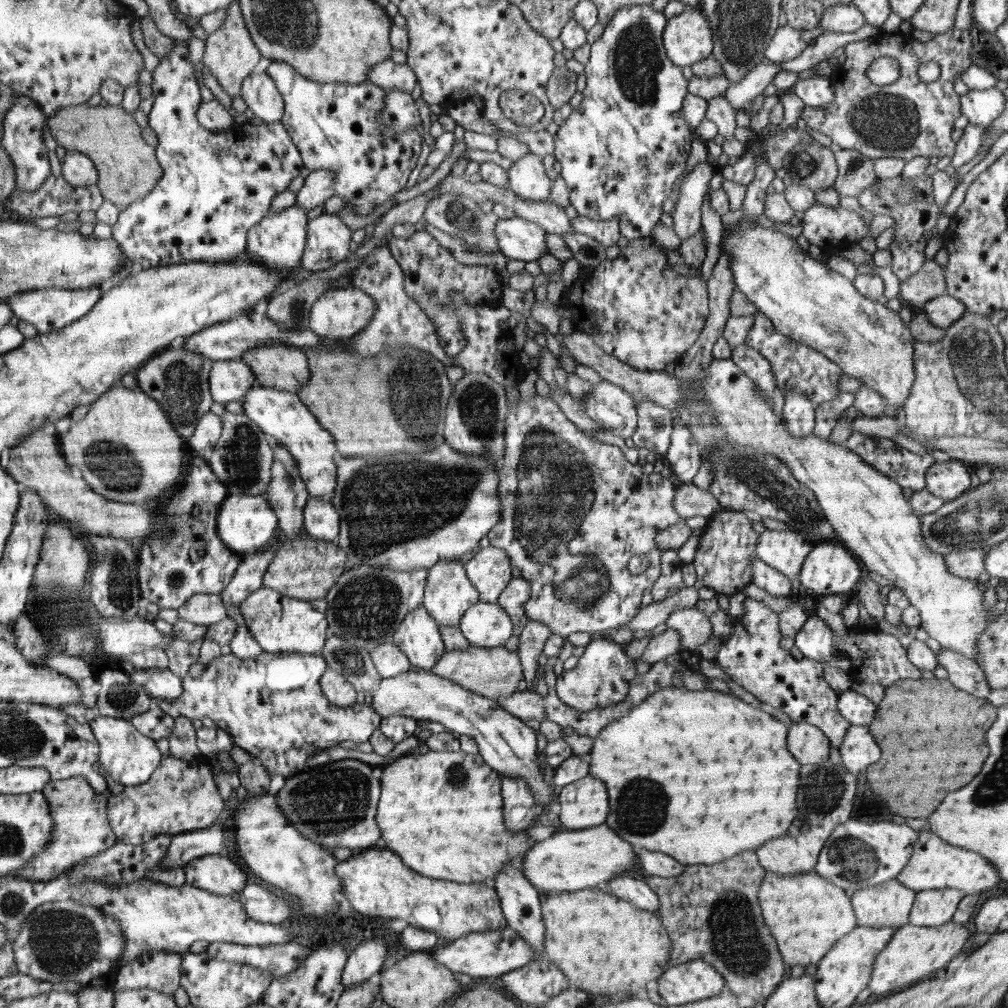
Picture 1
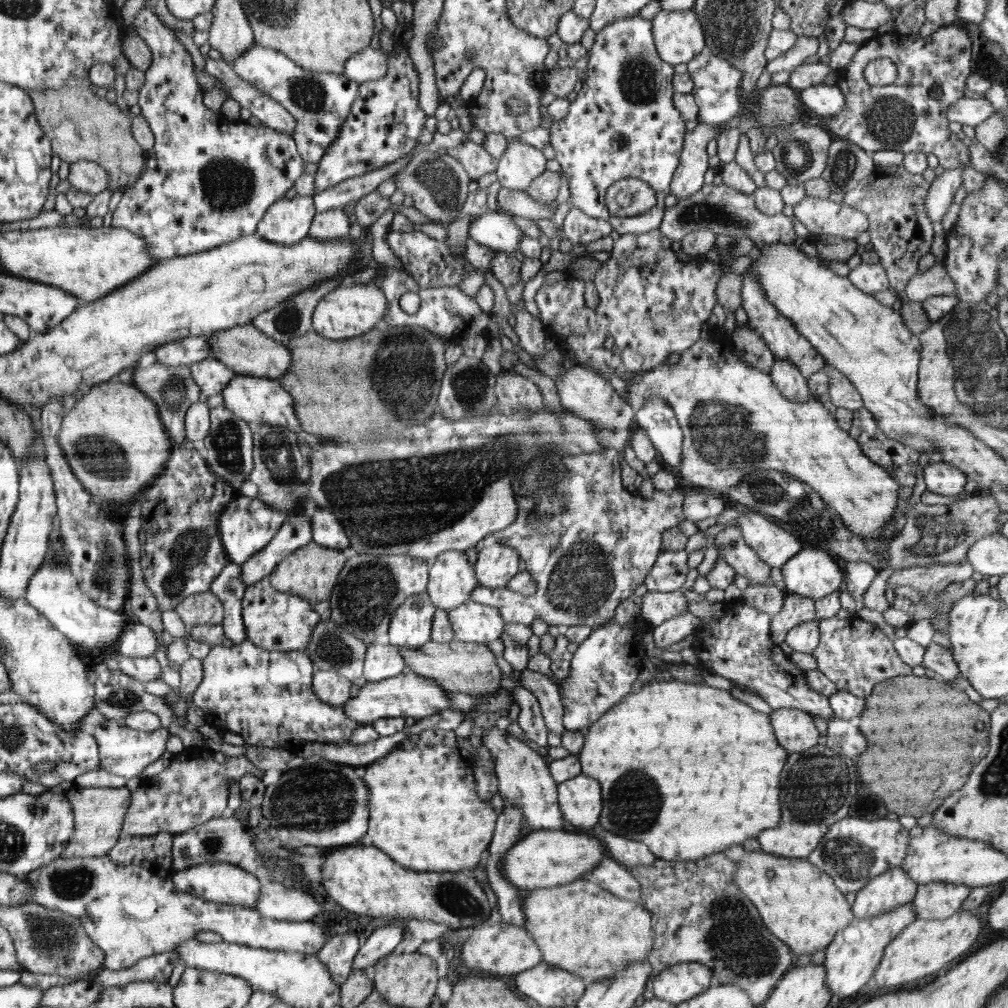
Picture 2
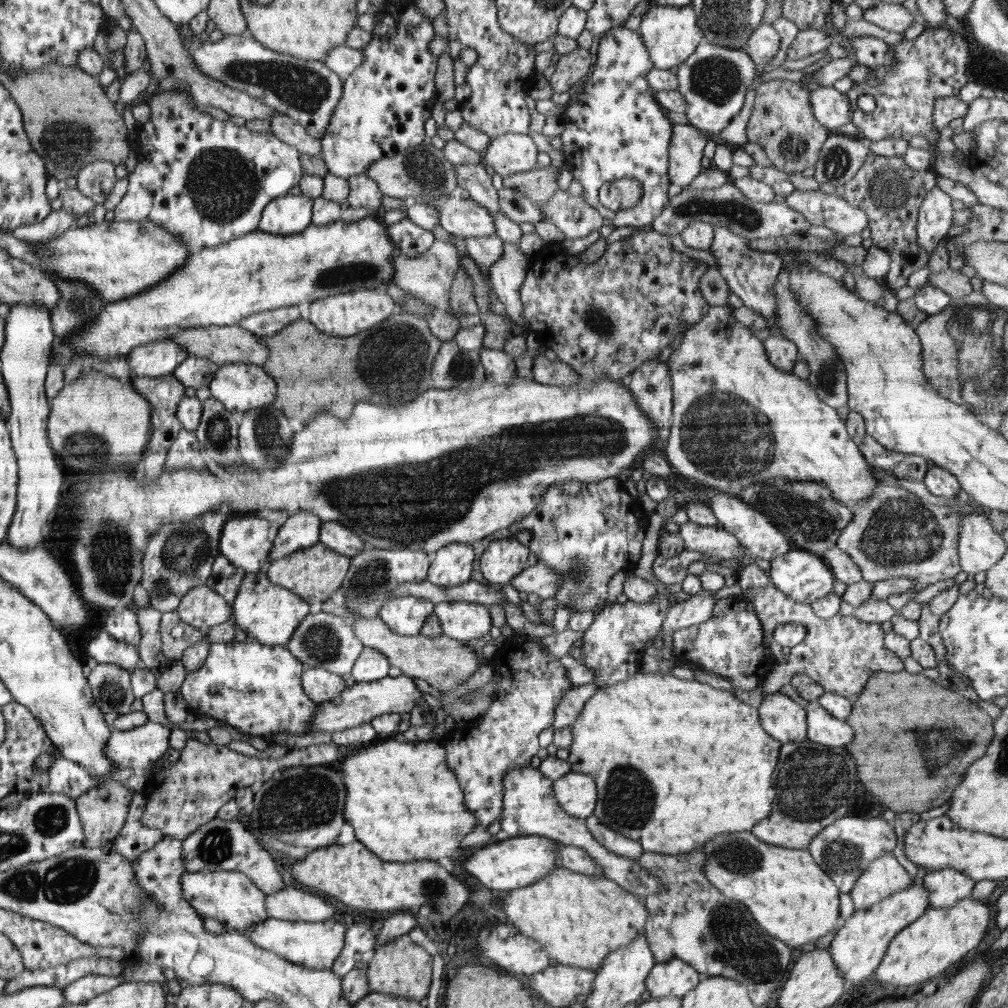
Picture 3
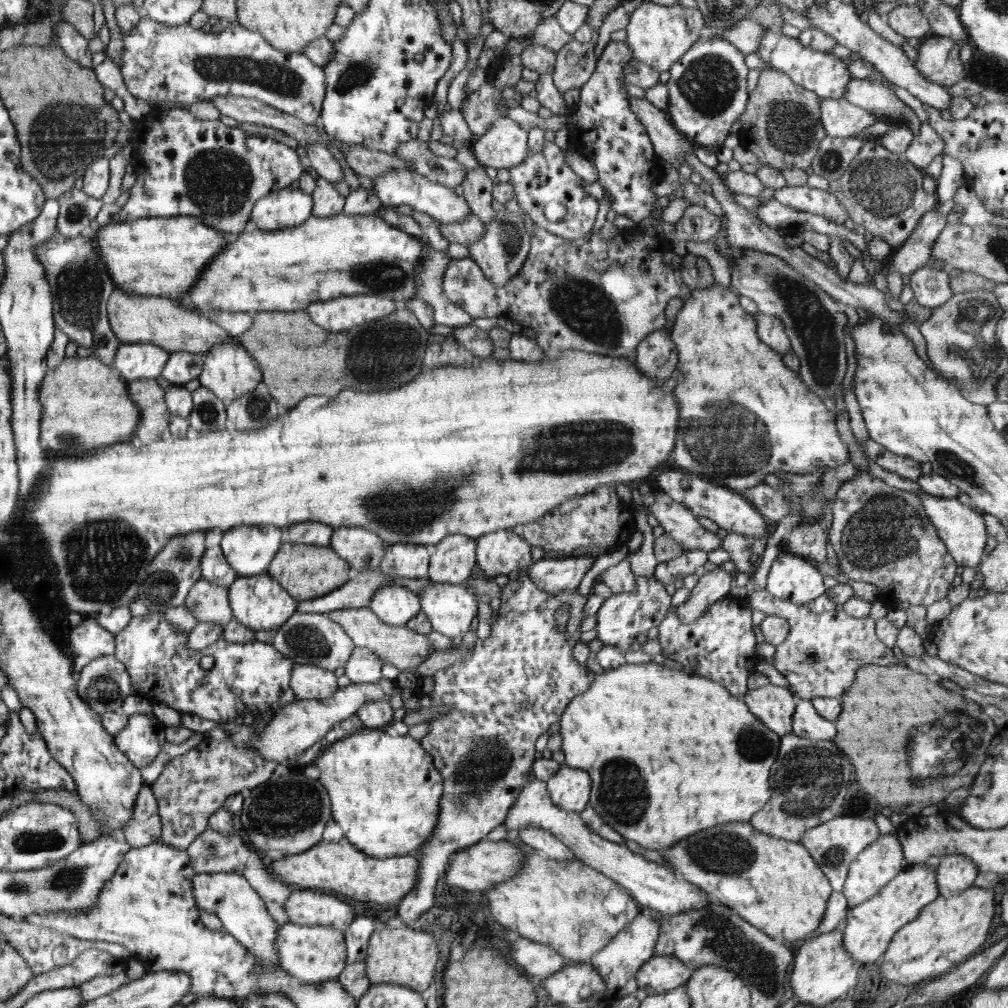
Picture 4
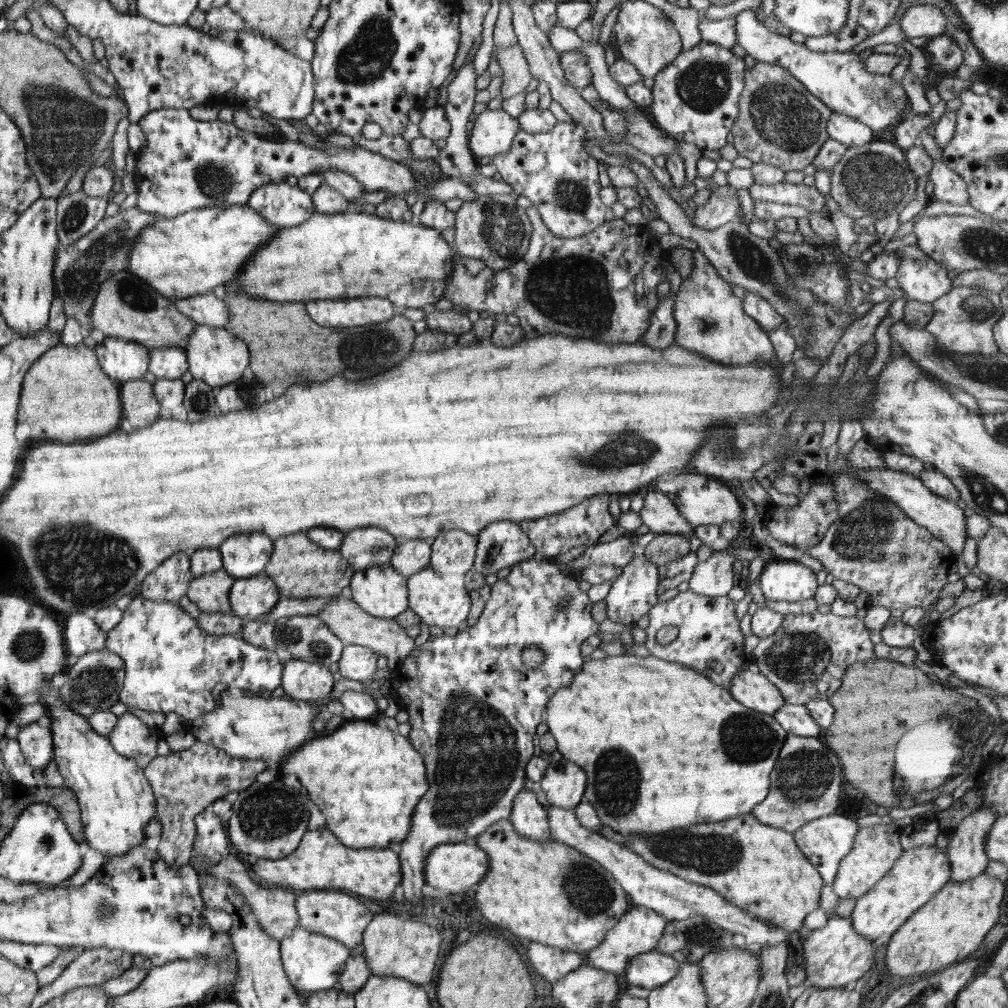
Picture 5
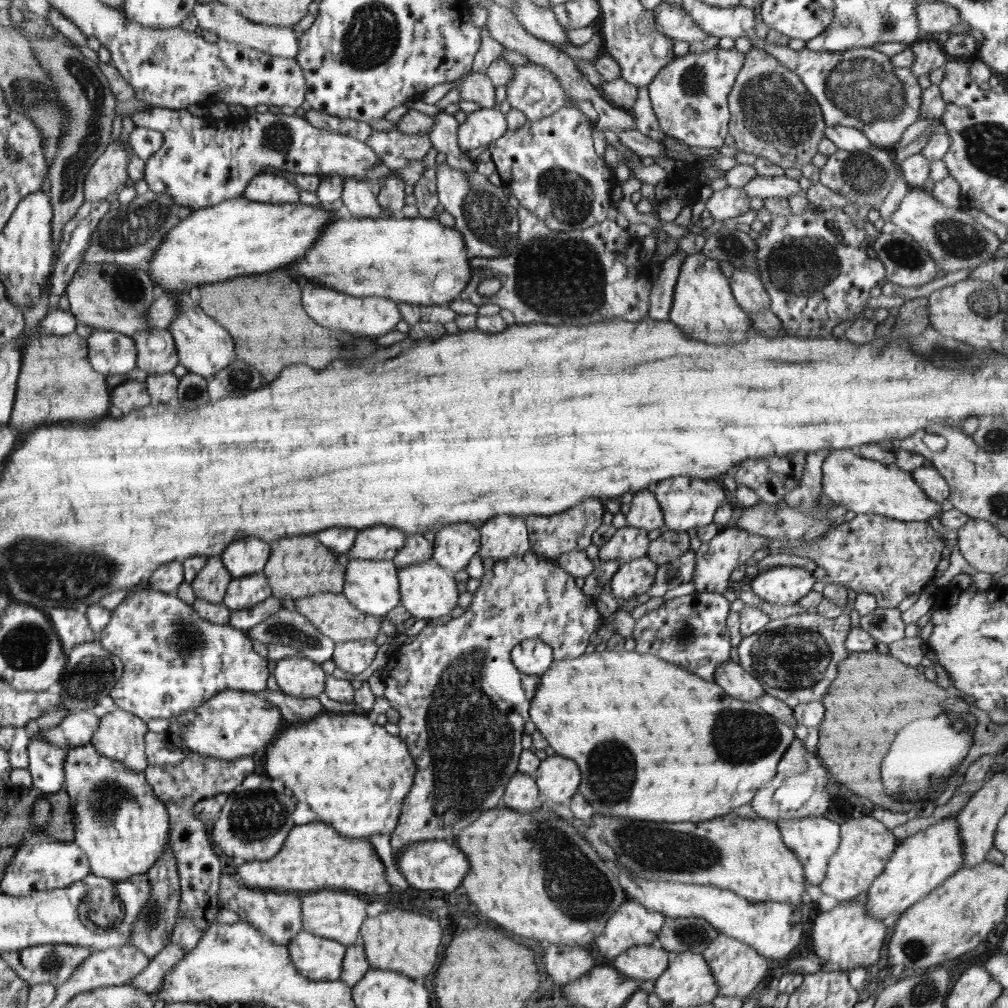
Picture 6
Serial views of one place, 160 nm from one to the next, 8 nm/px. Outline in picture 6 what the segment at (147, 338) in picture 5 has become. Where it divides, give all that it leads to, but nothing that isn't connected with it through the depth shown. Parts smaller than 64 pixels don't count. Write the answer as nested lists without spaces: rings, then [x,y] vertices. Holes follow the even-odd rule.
[[[81,263],[68,283],[66,294],[70,303],[70,312],[77,318],[77,322],[91,327],[94,331],[120,332],[120,334],[134,338],[134,334],[142,330],[152,330],[148,327],[146,314],[154,302],[154,289],[152,280],[146,271],[110,263]]]

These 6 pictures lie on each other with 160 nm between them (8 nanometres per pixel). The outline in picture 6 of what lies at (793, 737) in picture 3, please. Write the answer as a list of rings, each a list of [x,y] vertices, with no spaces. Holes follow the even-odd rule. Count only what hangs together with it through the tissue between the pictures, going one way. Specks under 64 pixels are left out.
[[[732,659],[716,667],[714,681],[728,696],[738,700],[756,702],[757,698],[765,693],[760,681]]]

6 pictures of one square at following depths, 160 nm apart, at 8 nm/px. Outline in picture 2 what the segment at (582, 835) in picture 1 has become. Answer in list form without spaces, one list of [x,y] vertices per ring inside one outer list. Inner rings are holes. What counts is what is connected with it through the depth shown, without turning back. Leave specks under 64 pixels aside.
[[[539,829],[521,838],[509,848],[501,860],[501,873],[516,888],[534,890],[574,882],[591,871],[606,856],[607,849],[600,838],[586,834],[571,834],[565,830]]]

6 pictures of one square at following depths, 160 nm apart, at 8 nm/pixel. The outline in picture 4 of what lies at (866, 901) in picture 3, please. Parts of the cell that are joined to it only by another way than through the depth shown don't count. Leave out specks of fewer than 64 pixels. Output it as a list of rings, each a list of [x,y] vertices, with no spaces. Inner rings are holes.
[[[882,834],[876,842],[870,843],[848,867],[848,874],[843,884],[843,893],[850,908],[870,900],[881,888],[889,883],[908,862],[902,858],[901,844],[894,834]]]

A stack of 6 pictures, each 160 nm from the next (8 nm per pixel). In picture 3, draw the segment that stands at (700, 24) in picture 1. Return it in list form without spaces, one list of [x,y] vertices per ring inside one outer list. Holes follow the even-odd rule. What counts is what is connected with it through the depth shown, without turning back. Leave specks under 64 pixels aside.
[[[691,4],[681,7],[656,5],[641,17],[639,35],[642,37],[651,63],[662,70],[670,70],[672,66],[682,64],[682,61],[696,50],[699,42],[704,38],[696,11]]]

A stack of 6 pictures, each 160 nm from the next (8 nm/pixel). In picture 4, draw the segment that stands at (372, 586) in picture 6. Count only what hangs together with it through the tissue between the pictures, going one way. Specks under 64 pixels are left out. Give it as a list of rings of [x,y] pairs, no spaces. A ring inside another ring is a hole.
[[[396,583],[376,589],[368,606],[382,622],[392,626],[404,626],[421,611],[416,593]]]

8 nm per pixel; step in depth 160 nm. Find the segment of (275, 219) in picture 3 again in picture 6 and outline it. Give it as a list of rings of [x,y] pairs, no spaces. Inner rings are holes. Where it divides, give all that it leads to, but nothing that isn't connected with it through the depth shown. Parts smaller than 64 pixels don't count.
[[[260,173],[248,184],[244,197],[259,203],[295,203],[299,200],[298,189],[286,177]]]

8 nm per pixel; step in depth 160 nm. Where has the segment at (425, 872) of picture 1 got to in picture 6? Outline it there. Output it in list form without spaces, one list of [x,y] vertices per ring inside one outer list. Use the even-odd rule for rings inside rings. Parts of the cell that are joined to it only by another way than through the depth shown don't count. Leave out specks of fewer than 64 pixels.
[[[326,710],[319,712],[306,722],[284,727],[278,733],[277,739],[274,739],[273,742],[265,748],[264,763],[262,763],[262,766],[262,772],[265,776],[282,780],[284,787],[286,787],[286,791],[291,791],[298,801],[307,802],[308,806],[312,808],[312,811],[318,814],[316,818],[318,818],[320,822],[334,822],[332,826],[338,834],[342,834],[344,838],[356,838],[356,840],[366,840],[366,838],[370,838],[373,835],[389,835],[394,832],[396,824],[398,824],[398,818],[400,818],[402,802],[404,802],[404,798],[409,795],[416,774],[414,759],[408,750],[407,744],[404,744],[399,736],[388,733],[383,726],[370,722],[367,713],[357,715],[331,713]]]

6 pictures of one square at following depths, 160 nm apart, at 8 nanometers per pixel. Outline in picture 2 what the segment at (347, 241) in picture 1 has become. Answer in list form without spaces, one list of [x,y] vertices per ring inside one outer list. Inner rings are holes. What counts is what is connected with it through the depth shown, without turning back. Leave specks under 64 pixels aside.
[[[343,209],[325,210],[314,215],[309,235],[323,241],[348,237],[350,225],[350,218]]]

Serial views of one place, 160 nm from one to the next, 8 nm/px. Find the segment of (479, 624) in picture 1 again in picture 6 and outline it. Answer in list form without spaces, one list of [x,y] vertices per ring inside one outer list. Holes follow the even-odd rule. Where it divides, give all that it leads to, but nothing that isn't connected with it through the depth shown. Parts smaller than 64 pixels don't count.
[[[430,558],[420,564],[412,564],[408,568],[398,569],[401,605],[416,619],[427,618],[437,623],[450,618],[458,602],[457,582],[452,574],[442,569],[435,560]]]

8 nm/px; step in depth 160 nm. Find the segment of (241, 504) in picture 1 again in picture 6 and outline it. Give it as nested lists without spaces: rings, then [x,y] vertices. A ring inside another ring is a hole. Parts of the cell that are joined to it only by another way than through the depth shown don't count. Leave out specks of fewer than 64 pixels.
[[[258,538],[238,540],[238,544],[230,544],[220,554],[222,562],[233,577],[246,577],[265,570],[269,562],[270,546]]]

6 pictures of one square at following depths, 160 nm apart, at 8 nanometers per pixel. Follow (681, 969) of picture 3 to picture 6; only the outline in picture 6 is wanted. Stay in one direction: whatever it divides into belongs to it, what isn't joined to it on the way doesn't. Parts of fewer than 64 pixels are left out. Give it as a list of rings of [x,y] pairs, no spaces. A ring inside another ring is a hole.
[[[658,944],[638,945],[627,948],[615,956],[612,967],[637,981],[656,980],[666,970],[673,954]]]

